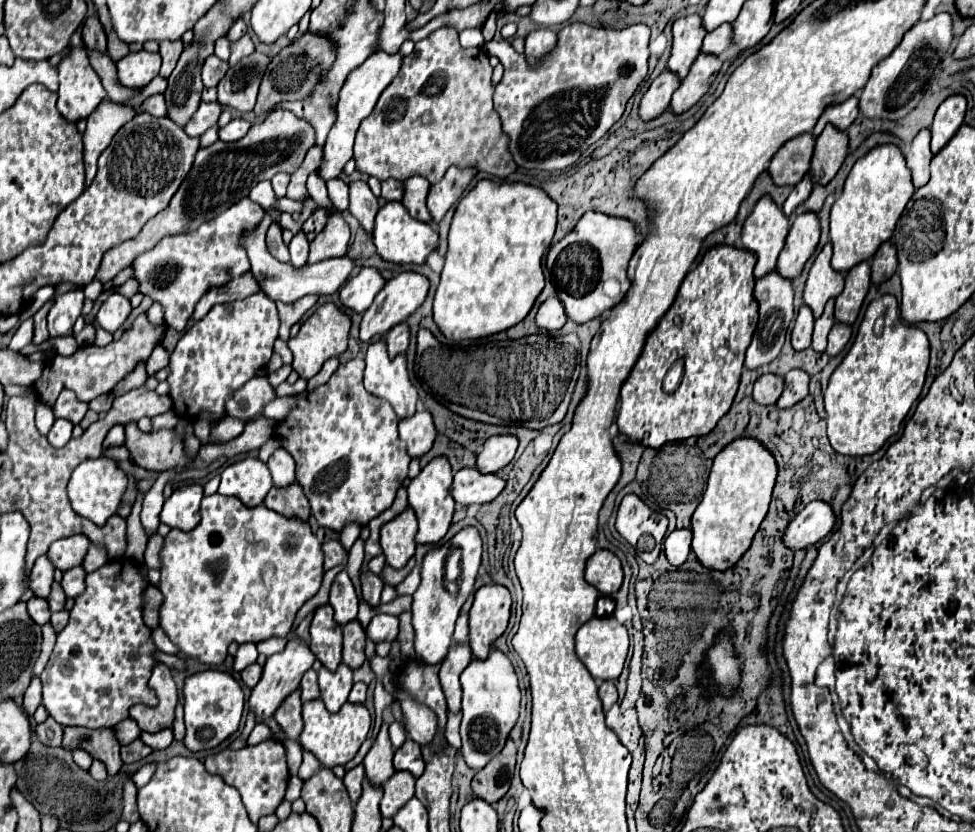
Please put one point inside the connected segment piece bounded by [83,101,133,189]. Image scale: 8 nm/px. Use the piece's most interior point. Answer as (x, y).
(110, 117)

